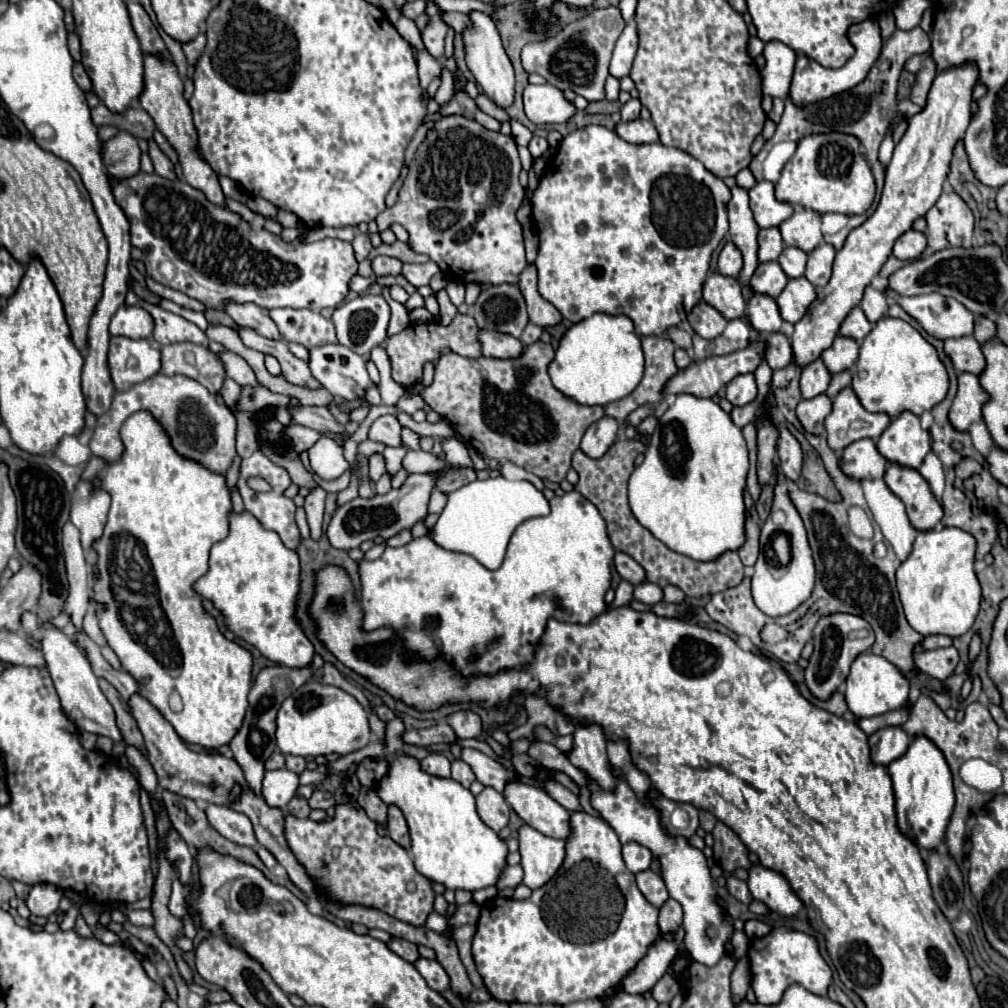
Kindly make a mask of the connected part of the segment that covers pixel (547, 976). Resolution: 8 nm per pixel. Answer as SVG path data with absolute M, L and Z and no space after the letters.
M572 813L570 817L572 823L572 835L566 841L566 859L562 863L562 867L558 869L558 873L554 875L554 879L550 883L546 883L540 889L532 891L530 899L524 901L516 901L516 899L490 899L482 905L480 911L480 919L478 919L478 929L472 941L472 957L476 963L478 973L484 979L486 989L490 991L490 995L498 1001L504 1003L558 1003L558 1005L566 1005L572 1001L582 1001L582 999L606 999L612 997L618 989L620 989L620 981L638 965L638 961L648 953L650 945L660 937L660 927L658 927L658 909L654 905L650 905L646 901L646 897L640 893L638 885L636 885L636 877L632 871L626 871L626 865L622 863L622 845L618 841L618 835L614 833L614 829L602 821L596 819L588 813Z

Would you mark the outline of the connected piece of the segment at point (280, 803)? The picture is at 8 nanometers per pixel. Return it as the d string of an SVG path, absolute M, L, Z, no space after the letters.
M288 769L266 771L264 783L262 783L262 797L270 807L286 809L290 799L296 795L298 787L300 787L300 781L296 773Z

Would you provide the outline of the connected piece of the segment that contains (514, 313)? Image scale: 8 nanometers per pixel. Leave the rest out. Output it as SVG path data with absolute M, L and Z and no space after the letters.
M504 283L484 289L472 309L480 329L520 337L528 323L526 303L518 285Z

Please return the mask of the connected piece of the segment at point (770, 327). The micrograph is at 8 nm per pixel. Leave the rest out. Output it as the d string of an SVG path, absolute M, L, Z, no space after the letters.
M754 295L748 301L748 321L758 333L778 333L782 327L782 317L778 305L768 295Z

